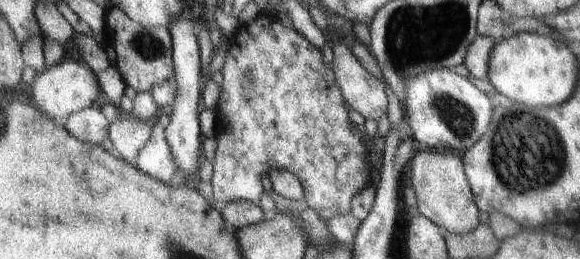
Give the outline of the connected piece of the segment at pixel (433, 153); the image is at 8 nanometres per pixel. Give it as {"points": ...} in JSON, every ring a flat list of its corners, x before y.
{"points":[[425,148,413,157,409,180,418,195,418,210,435,222,445,232,466,234,476,230,480,224,481,210,466,172,463,155,454,149,433,150]]}

